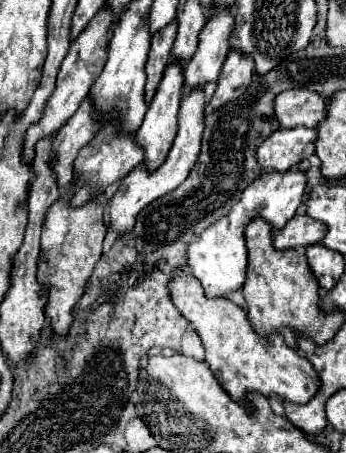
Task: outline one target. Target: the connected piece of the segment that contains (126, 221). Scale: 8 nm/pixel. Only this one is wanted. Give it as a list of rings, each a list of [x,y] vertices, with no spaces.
[[[197,91],[197,95],[185,95],[179,107],[179,131],[173,141],[173,147],[165,159],[165,163],[157,171],[141,171],[141,165],[135,167],[117,187],[113,197],[109,199],[109,227],[119,233],[121,237],[127,235],[135,223],[139,213],[155,199],[171,193],[177,189],[189,175],[191,167],[197,161],[199,147],[201,147],[201,135],[203,135],[203,91]]]

